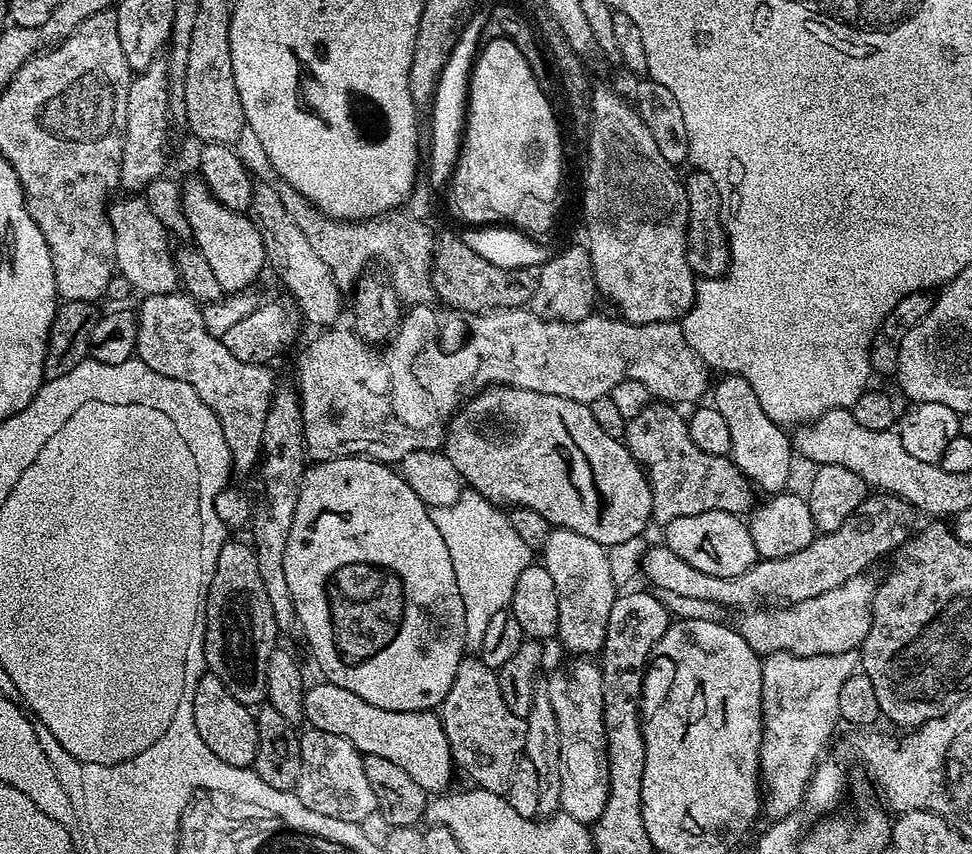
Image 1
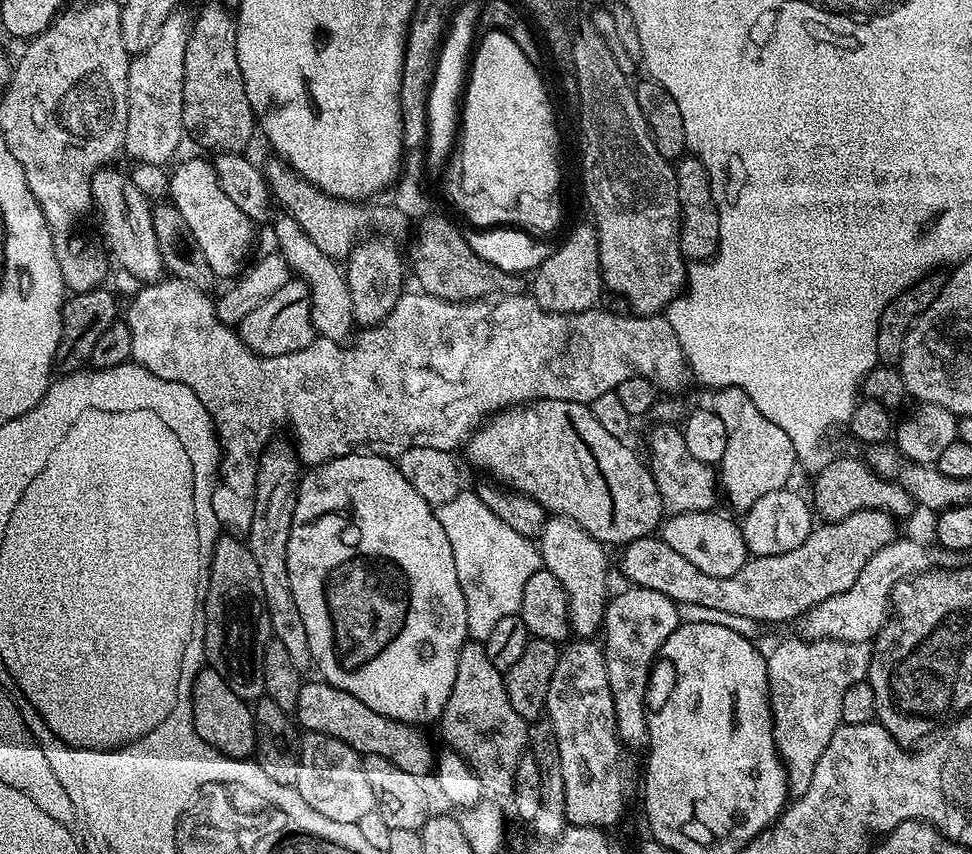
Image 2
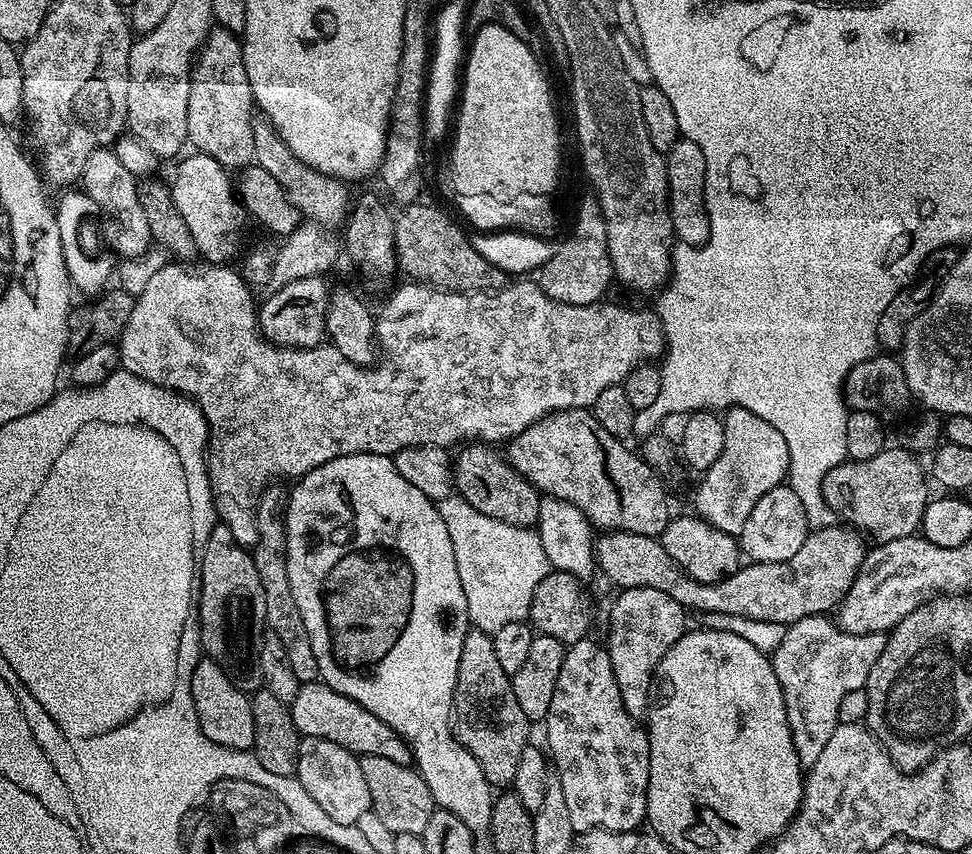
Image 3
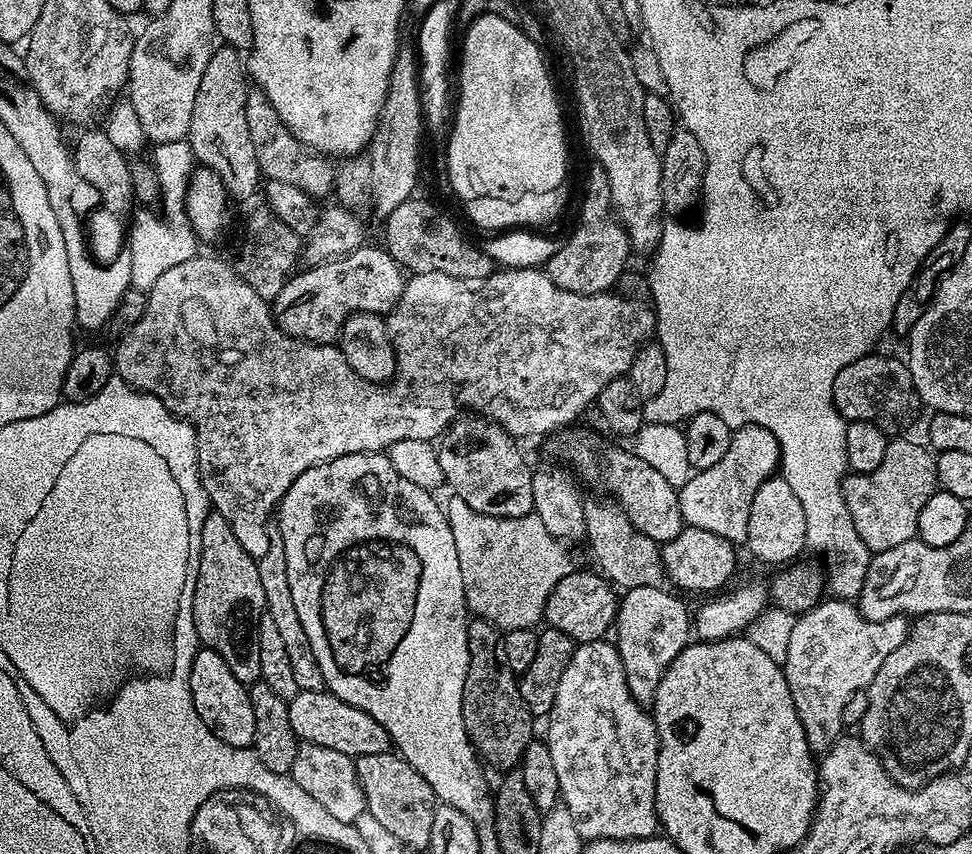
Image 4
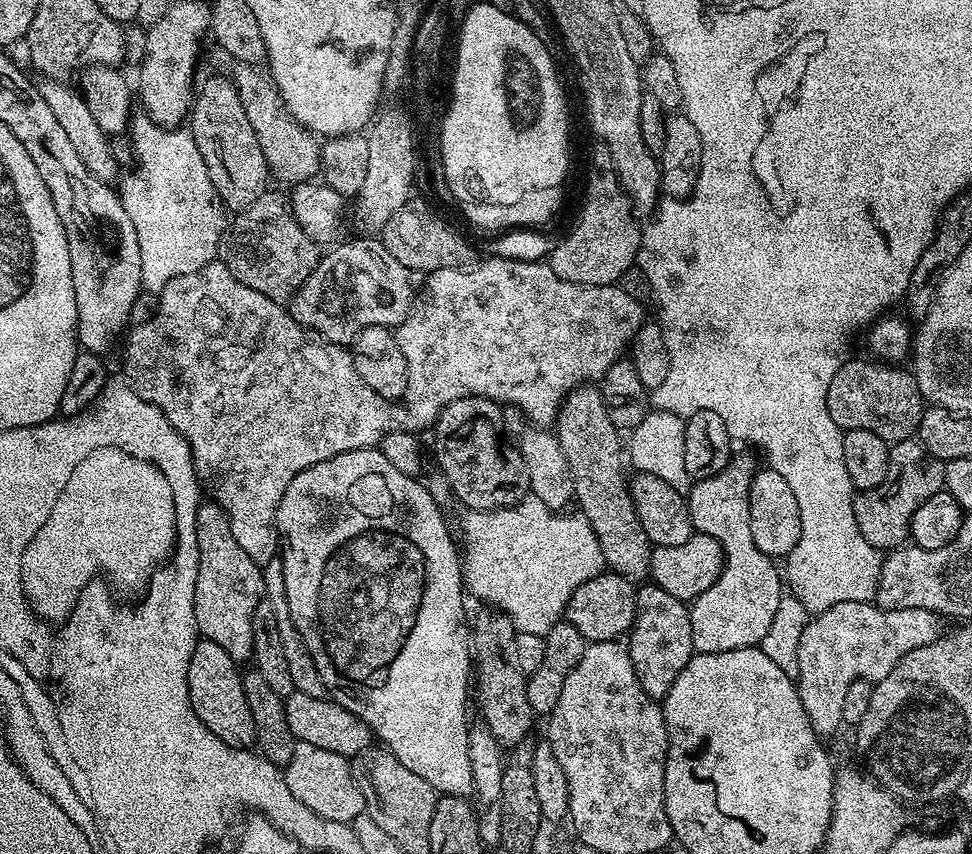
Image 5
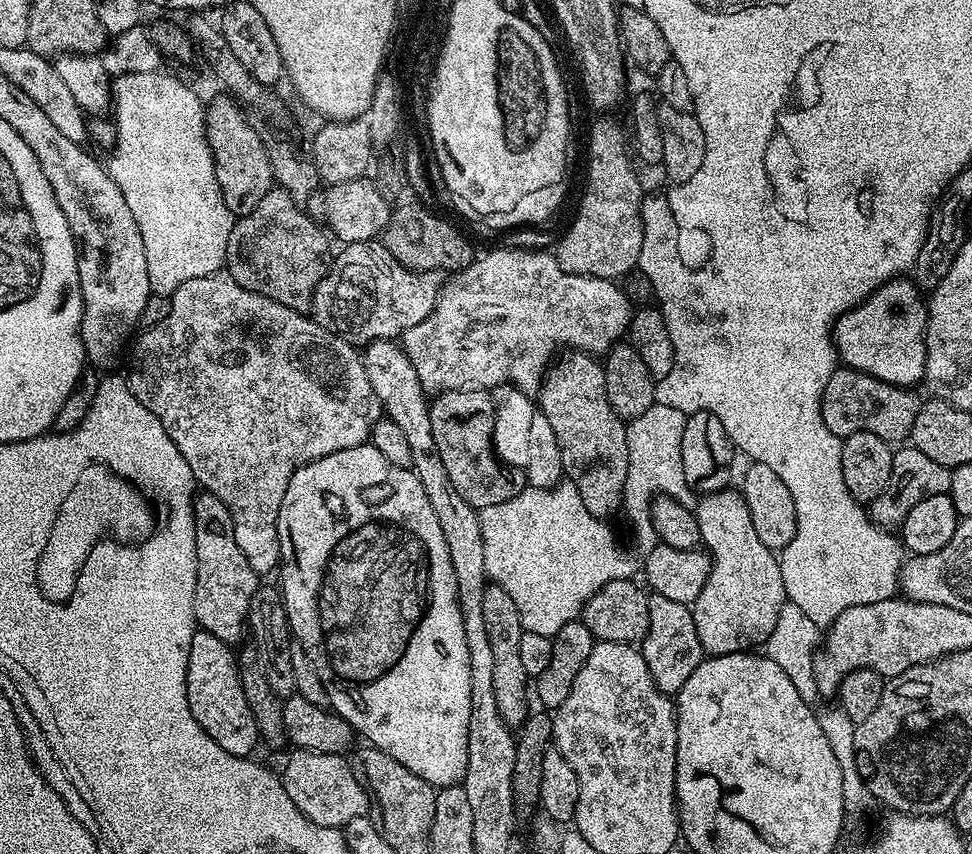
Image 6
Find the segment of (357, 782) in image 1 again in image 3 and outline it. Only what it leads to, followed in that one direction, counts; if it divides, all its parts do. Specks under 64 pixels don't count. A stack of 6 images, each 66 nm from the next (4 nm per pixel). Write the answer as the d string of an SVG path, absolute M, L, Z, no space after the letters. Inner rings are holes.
M313 736L303 737L298 746L295 777L306 790L306 794L310 794L310 798L314 798L314 802L318 802L318 806L322 806L322 810L326 810L326 814L334 818L334 822L356 826L362 814L366 814L372 807L360 757L355 752L338 746L338 742L326 742L326 738Z

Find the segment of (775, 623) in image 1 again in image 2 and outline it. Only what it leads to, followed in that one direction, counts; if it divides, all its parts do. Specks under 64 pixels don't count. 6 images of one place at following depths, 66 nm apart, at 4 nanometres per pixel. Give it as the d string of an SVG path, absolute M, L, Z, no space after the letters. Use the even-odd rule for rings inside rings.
M897 538L892 543L882 546L866 566L862 566L862 574L858 574L858 582L850 586L850 590L842 590L842 594L834 594L826 602L818 602L802 617L805 640L845 640L846 642L862 642L875 640L882 626L890 615L892 591L909 577L919 576L941 563L939 551L931 552L924 544L916 540Z

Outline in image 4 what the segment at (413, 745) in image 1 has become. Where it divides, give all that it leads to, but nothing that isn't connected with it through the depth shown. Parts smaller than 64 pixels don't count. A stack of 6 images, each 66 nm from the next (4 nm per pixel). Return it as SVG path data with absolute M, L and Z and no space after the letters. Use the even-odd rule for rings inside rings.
M325 690L322 692L296 693L293 700L288 701L290 710L290 726L294 726L297 740L313 744L314 746L327 746L330 750L338 750L338 754L350 757L362 754L382 754L393 751L392 739L382 730L381 724L374 722L370 714L350 706L350 702L342 702L342 698L332 695Z

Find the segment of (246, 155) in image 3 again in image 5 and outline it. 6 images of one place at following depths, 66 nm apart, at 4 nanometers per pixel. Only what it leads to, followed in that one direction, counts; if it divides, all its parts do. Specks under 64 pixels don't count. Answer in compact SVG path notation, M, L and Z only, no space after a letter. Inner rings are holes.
M216 74L213 80L205 82L201 92L199 89L195 93L190 109L190 131L194 146L198 146L198 154L202 154L202 162L206 162L206 170L210 174L210 182L216 187L216 195L229 213L244 212L254 202L258 202L264 192L269 191L270 173L266 158L262 158L262 146L258 146L258 138L254 138L254 130L246 119L246 110L242 110L242 102L238 99L238 90L227 75Z

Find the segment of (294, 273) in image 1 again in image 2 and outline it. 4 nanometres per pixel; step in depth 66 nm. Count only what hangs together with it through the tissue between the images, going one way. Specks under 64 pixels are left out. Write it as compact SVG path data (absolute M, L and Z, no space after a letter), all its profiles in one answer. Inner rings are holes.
M287 214L277 215L271 221L272 232L276 235L275 247L278 249L288 267L299 279L303 280L308 286L308 293L312 296L312 325L316 327L317 337L326 340L347 341L346 338L351 334L352 328L357 327L354 316L354 306L351 305L351 290L348 285L345 273L342 271L333 257L322 254L314 242L294 222L294 218Z

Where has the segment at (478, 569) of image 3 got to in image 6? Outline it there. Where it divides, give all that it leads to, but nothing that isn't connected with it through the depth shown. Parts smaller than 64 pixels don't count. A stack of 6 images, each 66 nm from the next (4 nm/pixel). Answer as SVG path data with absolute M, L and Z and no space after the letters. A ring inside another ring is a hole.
M561 482L553 489L525 486L518 495L510 498L510 502L498 502L498 506L486 506L479 509L479 513L480 529L482 530L482 550L486 554L484 575L491 583L502 586L502 590L506 590L506 594L510 594L510 598L514 598L514 606L518 606L520 621L526 632L542 634L543 636L556 636L558 630L562 630L562 626L566 626L566 622L577 619L583 613L584 603L598 590L602 590L602 586L606 586L615 580L627 580L633 575L632 560L620 549L620 544L616 541L611 526L608 525L611 523L607 519L590 514L590 510L586 510L586 502L582 502L582 494L578 494L578 490L570 482Z

